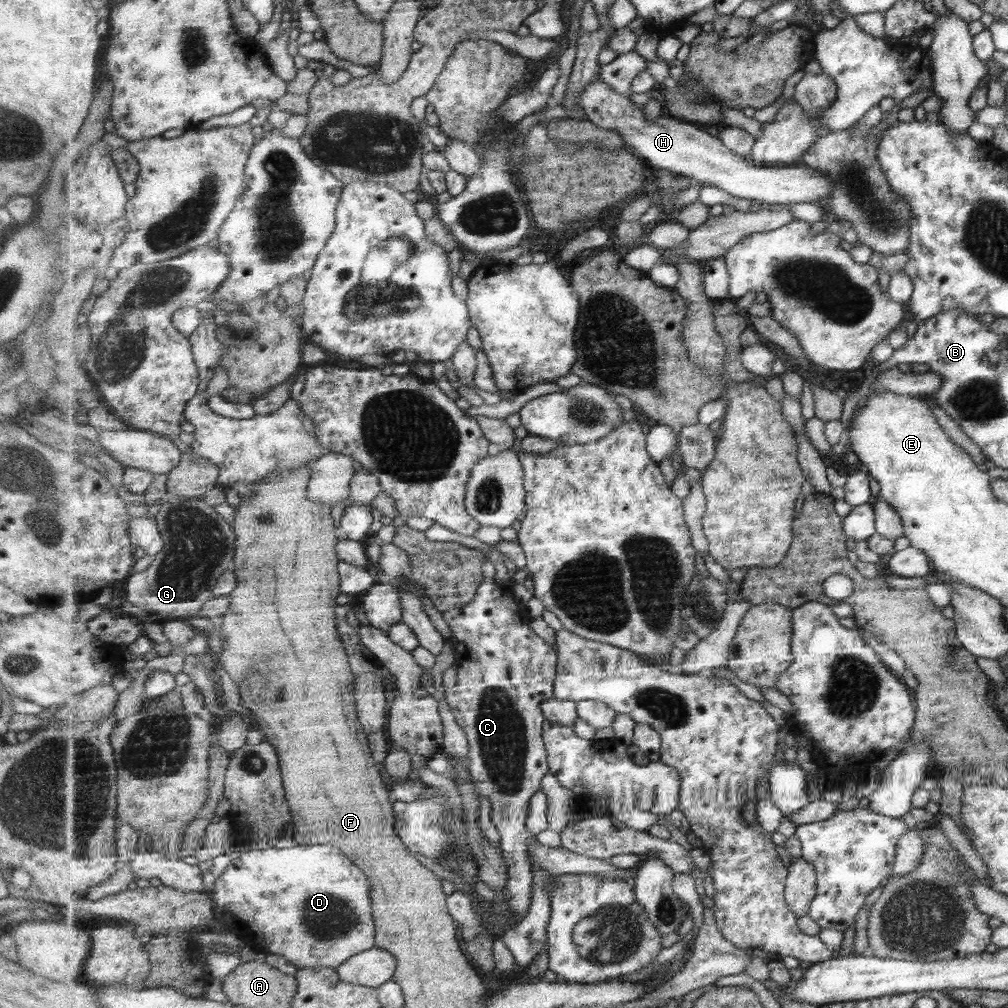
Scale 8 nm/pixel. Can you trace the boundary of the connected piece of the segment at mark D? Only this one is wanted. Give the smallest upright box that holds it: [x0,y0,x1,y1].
[207,845,376,969]

